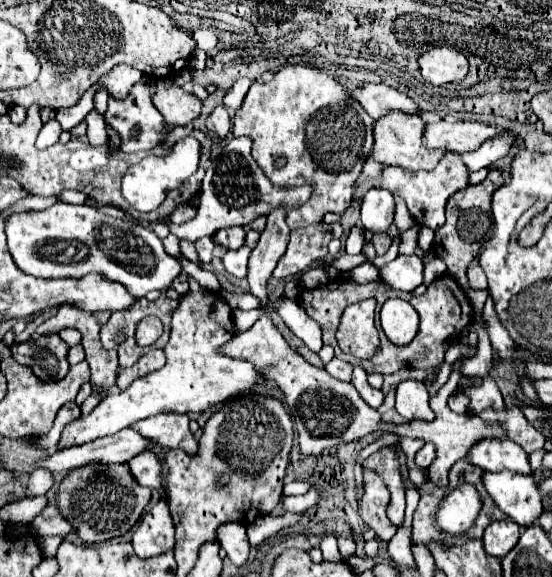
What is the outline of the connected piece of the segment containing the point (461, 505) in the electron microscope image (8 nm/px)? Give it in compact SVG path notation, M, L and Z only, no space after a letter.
M460 485L440 505L436 519L446 533L464 533L478 517L482 503L474 485Z

